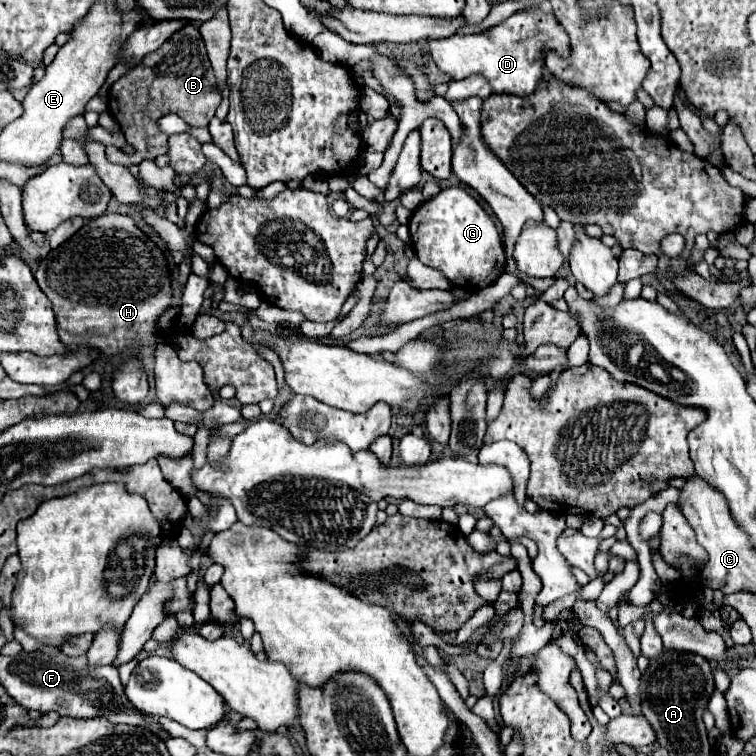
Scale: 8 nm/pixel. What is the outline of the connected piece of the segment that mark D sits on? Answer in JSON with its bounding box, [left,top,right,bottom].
[429,5,569,95]

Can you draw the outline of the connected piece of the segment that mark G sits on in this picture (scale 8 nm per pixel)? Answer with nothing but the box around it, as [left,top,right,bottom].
[409,187,505,293]

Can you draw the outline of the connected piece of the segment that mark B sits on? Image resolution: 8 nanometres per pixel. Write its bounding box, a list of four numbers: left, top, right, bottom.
[106,25,221,167]

